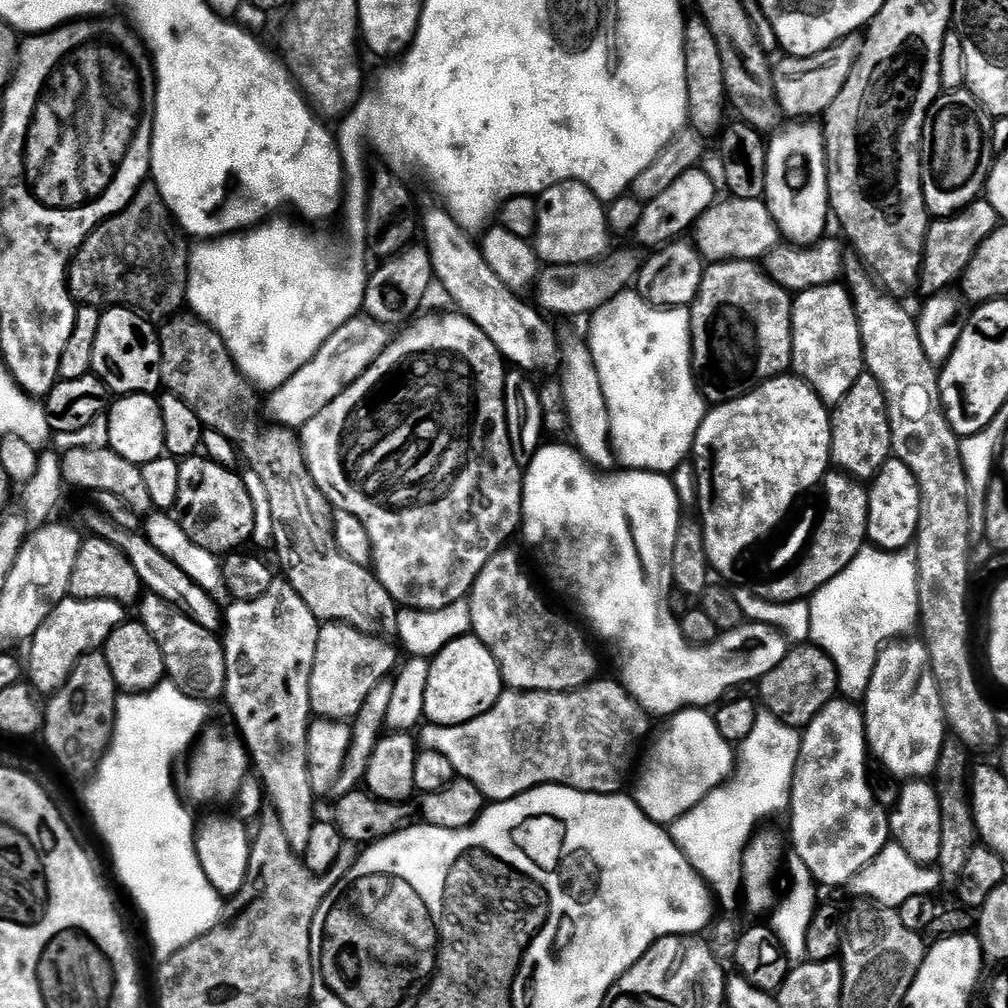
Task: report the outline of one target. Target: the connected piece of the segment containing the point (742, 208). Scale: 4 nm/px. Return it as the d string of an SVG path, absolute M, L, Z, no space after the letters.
M721 199L705 210L695 225L694 237L701 256L708 262L721 260L763 261L769 252L781 247L780 227L774 222L764 200Z

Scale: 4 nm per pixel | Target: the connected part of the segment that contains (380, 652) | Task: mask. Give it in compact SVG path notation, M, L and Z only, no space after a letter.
M321 623L318 634L318 650L314 654L314 670L310 674L310 706L313 717L322 720L355 720L358 710L370 698L370 692L378 682L389 679L397 671L396 652L387 639L378 636L367 636L362 630L350 627L349 624Z

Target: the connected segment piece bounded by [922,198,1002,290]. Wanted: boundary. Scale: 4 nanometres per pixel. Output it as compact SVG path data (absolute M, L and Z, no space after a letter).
M986 198L975 200L963 212L955 216L936 218L929 223L928 238L924 247L922 280L932 290L948 290L952 283L959 281L972 265L976 255L989 238L1001 227L1000 215Z

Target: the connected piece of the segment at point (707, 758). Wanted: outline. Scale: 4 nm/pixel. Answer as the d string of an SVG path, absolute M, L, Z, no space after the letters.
M687 707L667 717L663 724L664 729L657 736L655 733L643 749L634 776L634 799L646 818L661 826L671 826L682 814L694 810L714 789L732 779L738 756L733 745L722 738L711 711Z

